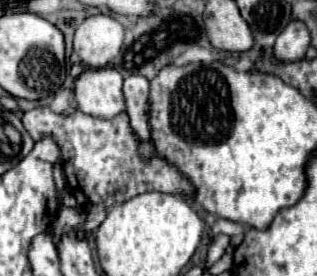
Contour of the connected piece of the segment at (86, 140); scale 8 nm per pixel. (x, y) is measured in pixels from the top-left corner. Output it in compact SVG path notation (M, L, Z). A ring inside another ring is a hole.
M37 107L23 113L23 125L35 141L43 135L53 135L59 143L65 173L75 175L81 193L87 195L87 229L97 229L115 203L123 203L145 191L195 195L195 187L167 161L159 157L149 163L141 161L137 155L139 137L133 133L127 113L105 121L83 115L81 111L63 117L53 113L49 107Z

